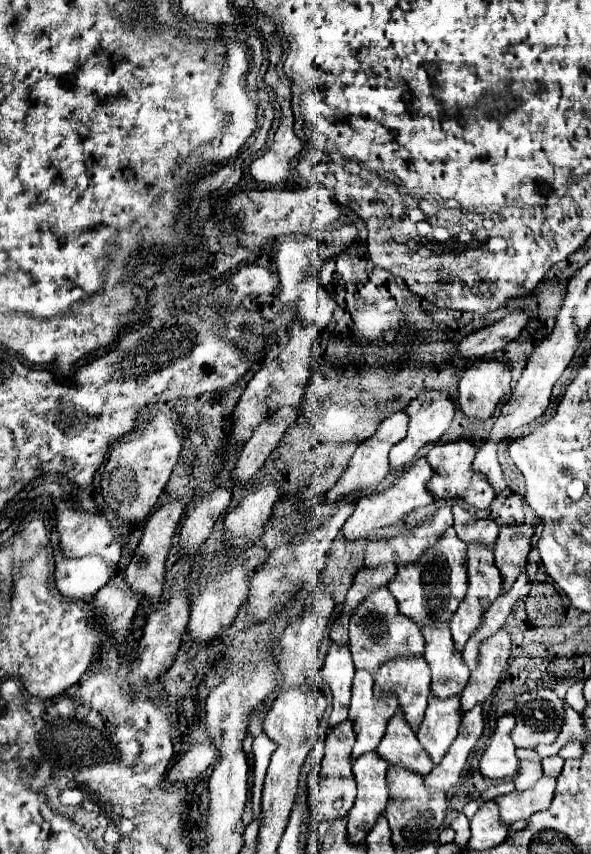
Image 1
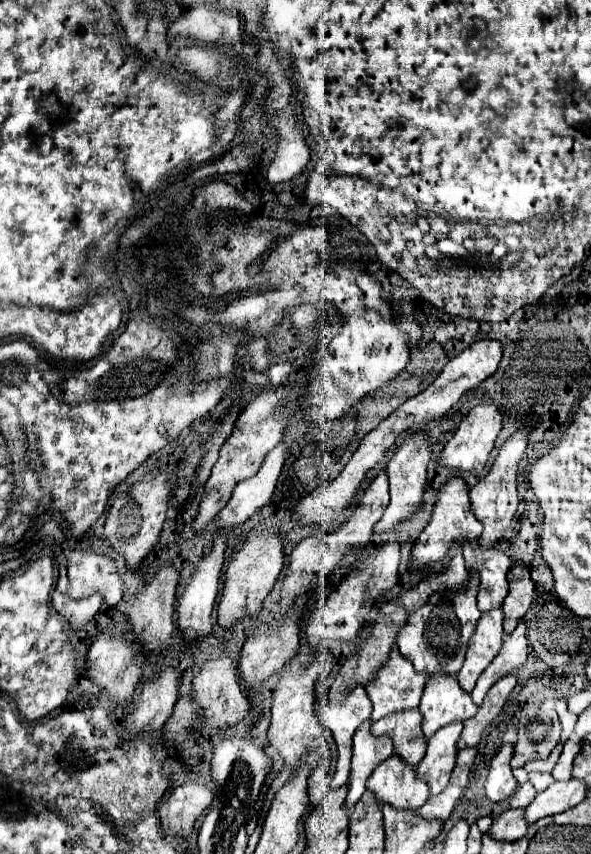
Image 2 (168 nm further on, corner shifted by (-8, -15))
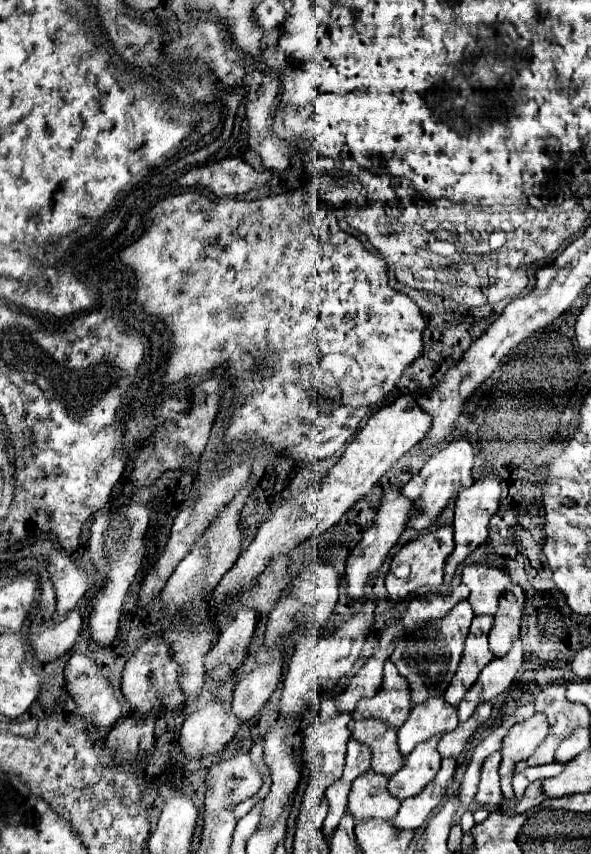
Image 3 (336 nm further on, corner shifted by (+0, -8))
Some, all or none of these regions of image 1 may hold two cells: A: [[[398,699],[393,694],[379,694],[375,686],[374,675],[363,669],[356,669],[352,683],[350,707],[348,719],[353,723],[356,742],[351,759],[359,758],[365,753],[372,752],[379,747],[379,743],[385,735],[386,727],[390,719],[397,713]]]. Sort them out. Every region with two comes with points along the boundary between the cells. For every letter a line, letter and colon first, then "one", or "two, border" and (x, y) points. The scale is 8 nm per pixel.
A: one

